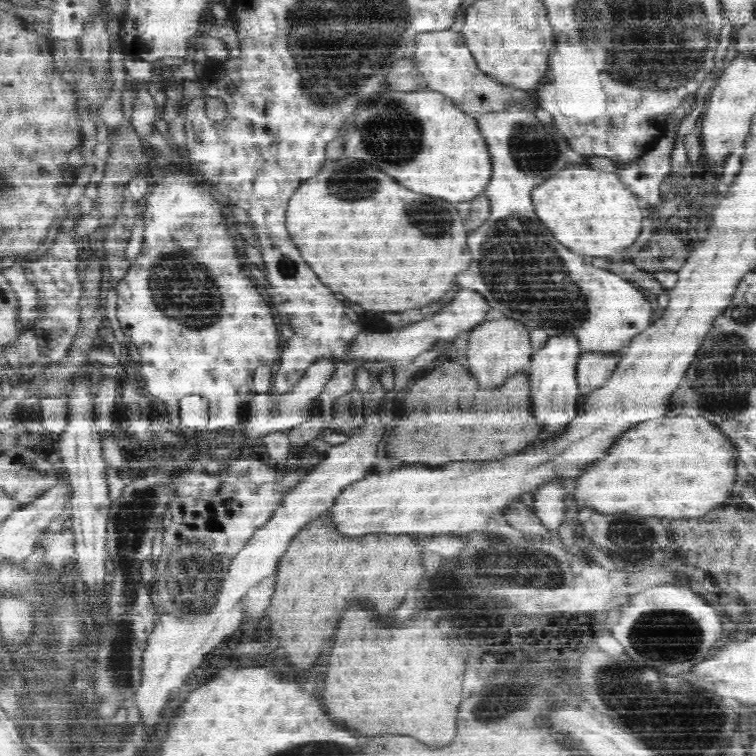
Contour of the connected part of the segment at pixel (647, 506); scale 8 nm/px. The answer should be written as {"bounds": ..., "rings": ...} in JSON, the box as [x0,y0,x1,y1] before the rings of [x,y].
{"bounds":[574,416,738,518],"rings":[[[662,416],[658,420],[647,420],[645,423],[638,423],[636,426],[630,429],[630,432],[626,436],[620,436],[618,444],[614,444],[612,452],[598,460],[598,464],[591,464],[580,475],[576,483],[574,483],[576,498],[580,504],[588,504],[604,514],[610,514],[610,512],[620,512],[620,510],[626,510],[626,512],[632,512],[632,514],[646,514],[646,516],[672,516],[672,518],[696,518],[696,516],[704,516],[706,512],[710,512],[712,508],[718,508],[720,504],[724,504],[728,500],[728,494],[732,494],[732,488],[736,486],[738,482],[738,450],[736,446],[732,444],[730,436],[725,432],[722,432],[721,428],[718,428],[714,422],[708,420],[708,416]]]}

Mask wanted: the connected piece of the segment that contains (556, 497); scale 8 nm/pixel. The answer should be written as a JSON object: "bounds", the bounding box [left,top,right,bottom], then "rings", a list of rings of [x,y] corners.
{"bounds":[534,483,564,531],"rings":[[[558,483],[547,484],[543,489],[535,492],[534,495],[534,510],[538,510],[536,514],[542,520],[542,523],[551,530],[556,531],[559,523],[562,520],[562,512],[564,512],[564,504],[562,498],[564,497],[564,489]]]}

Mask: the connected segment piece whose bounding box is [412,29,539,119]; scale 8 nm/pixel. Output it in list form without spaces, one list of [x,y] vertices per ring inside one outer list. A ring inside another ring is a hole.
[[[445,29],[418,34],[415,36],[415,52],[412,59],[428,89],[446,95],[454,101],[456,108],[461,108],[476,119],[480,115],[498,114],[514,107],[530,113],[539,109],[528,89],[504,85],[502,81],[484,72],[478,66],[461,32]]]

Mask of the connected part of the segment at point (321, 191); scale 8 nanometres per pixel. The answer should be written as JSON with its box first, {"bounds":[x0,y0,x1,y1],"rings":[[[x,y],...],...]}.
{"bounds":[286,158,472,312],"rings":[[[358,158],[327,160],[310,180],[305,179],[290,199],[286,212],[288,232],[298,244],[306,262],[334,292],[342,292],[348,300],[362,304],[366,310],[402,312],[418,308],[442,298],[454,284],[456,274],[464,272],[472,262],[466,246],[464,220],[454,202],[418,194],[380,172],[380,190],[368,196],[368,164]]]}

